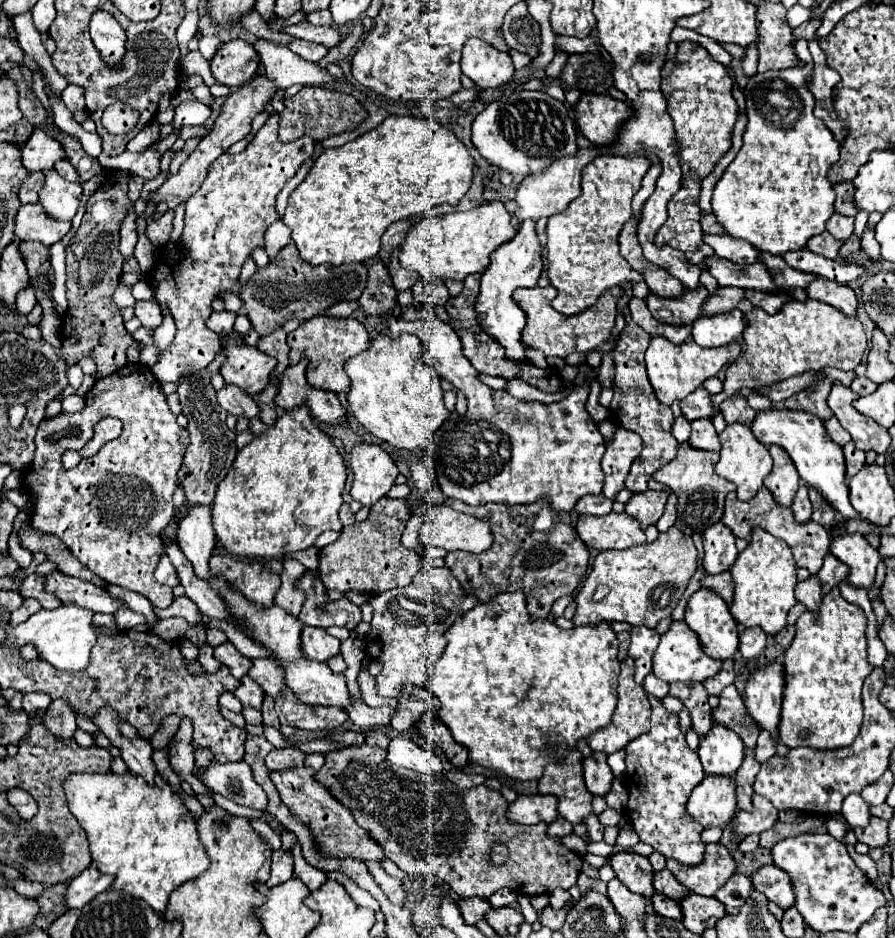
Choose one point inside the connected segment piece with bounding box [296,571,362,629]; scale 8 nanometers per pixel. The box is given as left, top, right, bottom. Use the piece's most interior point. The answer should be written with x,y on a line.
319,610

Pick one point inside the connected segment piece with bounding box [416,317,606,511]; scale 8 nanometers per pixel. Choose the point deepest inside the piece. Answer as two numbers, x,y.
502,450

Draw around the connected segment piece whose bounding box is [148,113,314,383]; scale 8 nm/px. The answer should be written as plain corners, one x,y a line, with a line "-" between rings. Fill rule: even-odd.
272,113
270,119
262,125
260,131
254,133
252,141
242,153
220,155
208,169
208,177
204,179
202,187
186,201
186,219
184,219
184,231
174,245
174,249
162,249
160,259
154,263
148,281
154,289
154,299
162,305
166,305
174,317
176,323
176,337
168,351
164,351
158,361
152,367
154,377
158,377
160,383
178,381
184,373
198,373
208,363
212,363
216,351
220,349
220,335
210,331
206,327
206,319
212,315
212,301
228,291
234,289
240,277
240,269
246,259
252,257
254,249
266,247
264,233
270,223
278,219
274,203
276,195
284,187
284,183
296,175
300,165
312,157
314,153
314,141
310,137
300,137
292,143
280,143
278,141
278,113

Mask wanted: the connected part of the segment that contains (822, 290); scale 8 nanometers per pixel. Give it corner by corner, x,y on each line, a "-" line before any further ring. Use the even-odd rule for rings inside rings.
816,279
808,285
806,289
810,299
818,299
822,303
832,305
834,309
840,309
842,313
846,313
846,317
854,317
856,309
858,309
858,301
854,291
848,285
836,283
836,281
828,281
828,279

